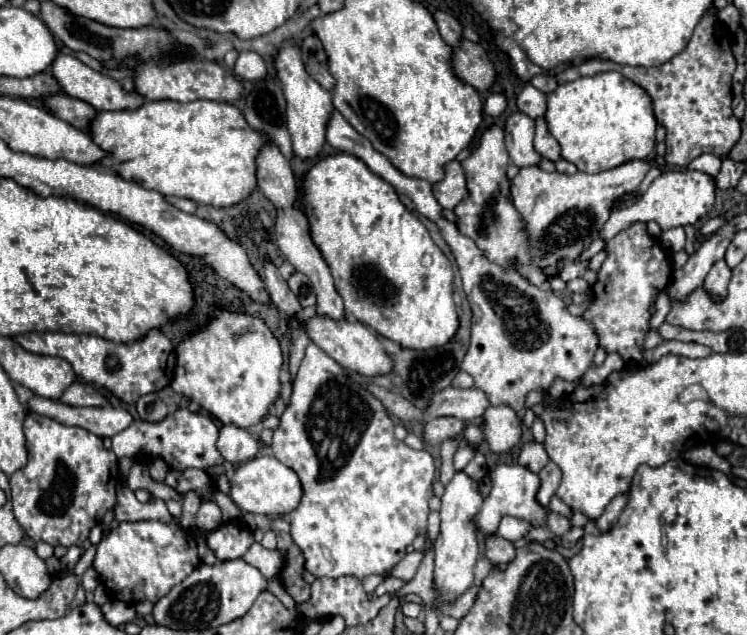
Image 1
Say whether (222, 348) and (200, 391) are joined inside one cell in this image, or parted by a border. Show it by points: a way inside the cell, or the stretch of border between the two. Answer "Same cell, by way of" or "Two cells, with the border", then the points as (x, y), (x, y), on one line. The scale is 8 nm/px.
Same cell, by way of (202, 380)

